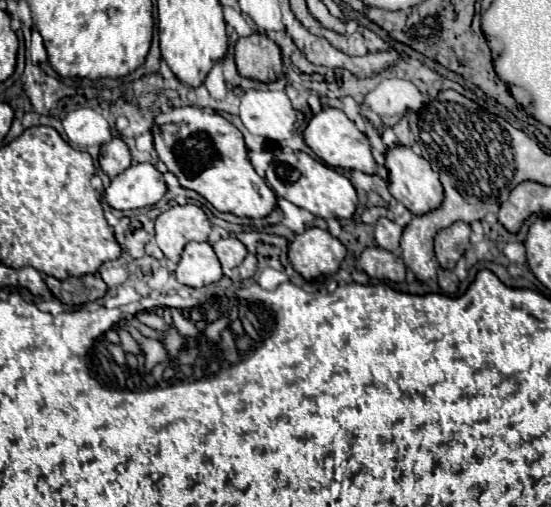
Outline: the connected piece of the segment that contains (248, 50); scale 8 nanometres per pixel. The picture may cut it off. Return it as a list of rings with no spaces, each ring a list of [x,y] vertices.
[[[253,33],[247,39],[239,39],[235,45],[235,61],[241,77],[269,83],[283,77],[283,63],[279,47],[265,35]]]

